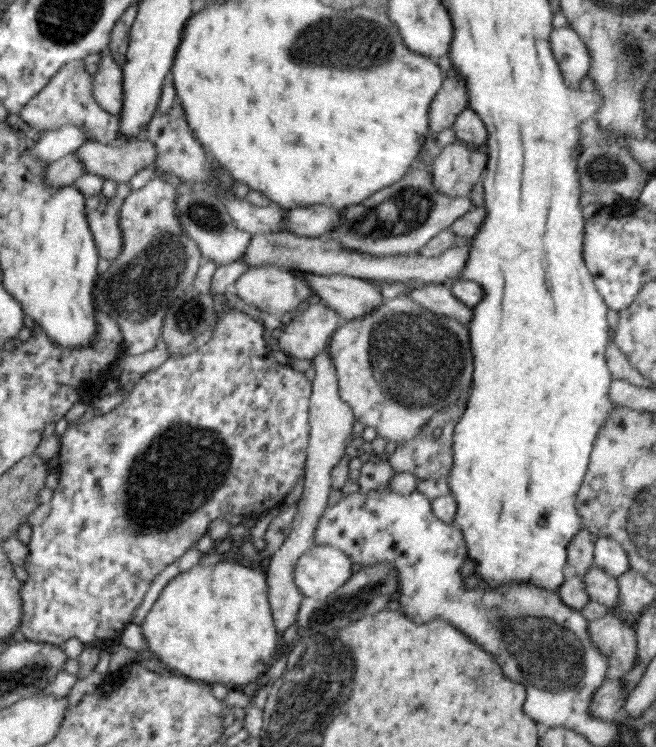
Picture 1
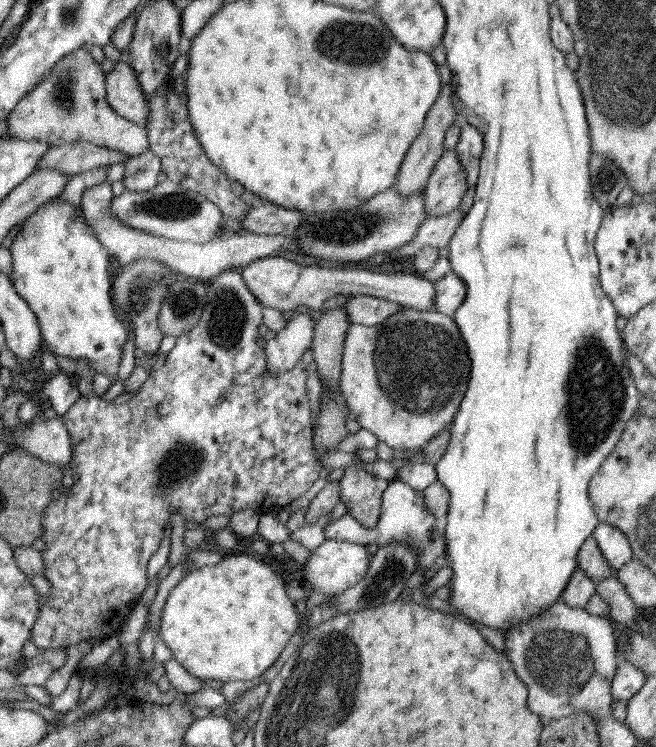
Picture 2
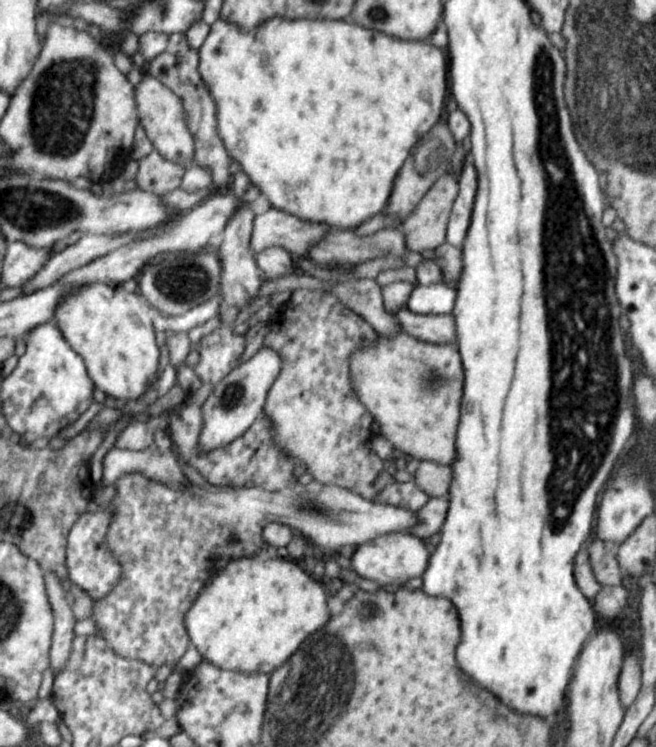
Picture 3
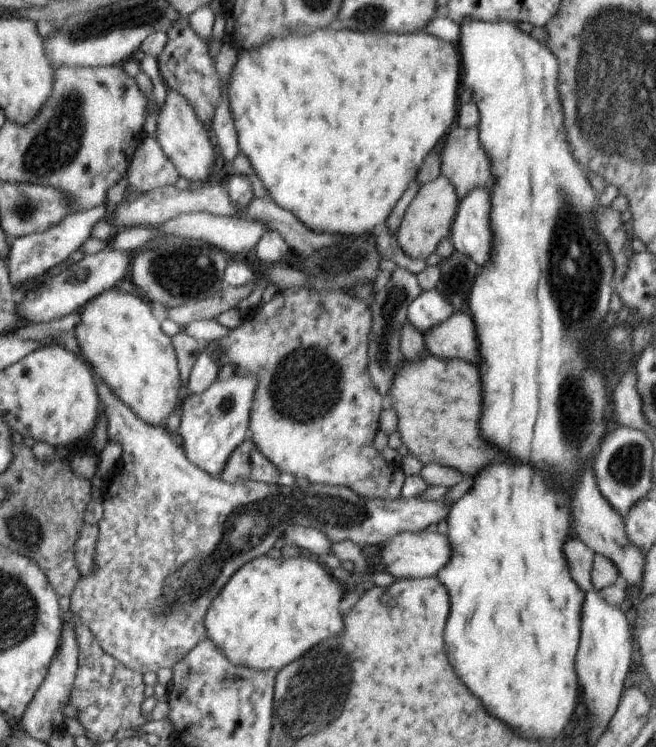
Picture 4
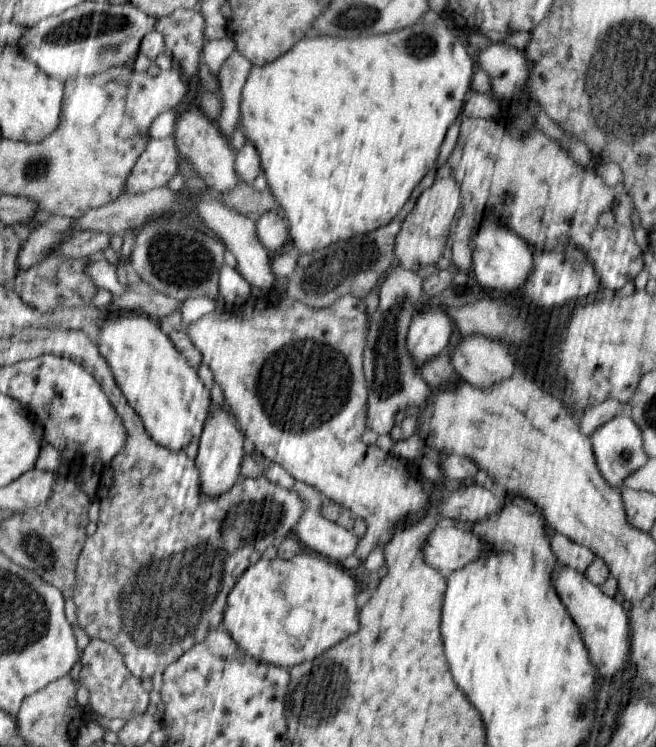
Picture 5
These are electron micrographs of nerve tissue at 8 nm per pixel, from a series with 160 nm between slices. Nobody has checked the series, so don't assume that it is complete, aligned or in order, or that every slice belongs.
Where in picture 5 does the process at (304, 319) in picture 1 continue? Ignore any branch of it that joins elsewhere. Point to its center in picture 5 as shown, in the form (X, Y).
(221, 445)

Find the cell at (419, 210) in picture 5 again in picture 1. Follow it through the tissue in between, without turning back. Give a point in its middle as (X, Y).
(459, 168)

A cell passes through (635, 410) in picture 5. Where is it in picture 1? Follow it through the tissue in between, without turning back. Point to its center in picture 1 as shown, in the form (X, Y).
(626, 246)

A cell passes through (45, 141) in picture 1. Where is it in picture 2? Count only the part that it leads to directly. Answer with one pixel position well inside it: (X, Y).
(11, 162)

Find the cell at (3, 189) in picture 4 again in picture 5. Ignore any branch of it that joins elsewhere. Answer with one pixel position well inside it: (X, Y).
(14, 210)

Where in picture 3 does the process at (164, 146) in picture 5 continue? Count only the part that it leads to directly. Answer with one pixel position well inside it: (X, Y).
(154, 173)

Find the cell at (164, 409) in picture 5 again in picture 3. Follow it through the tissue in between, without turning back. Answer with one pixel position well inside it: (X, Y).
(114, 331)

